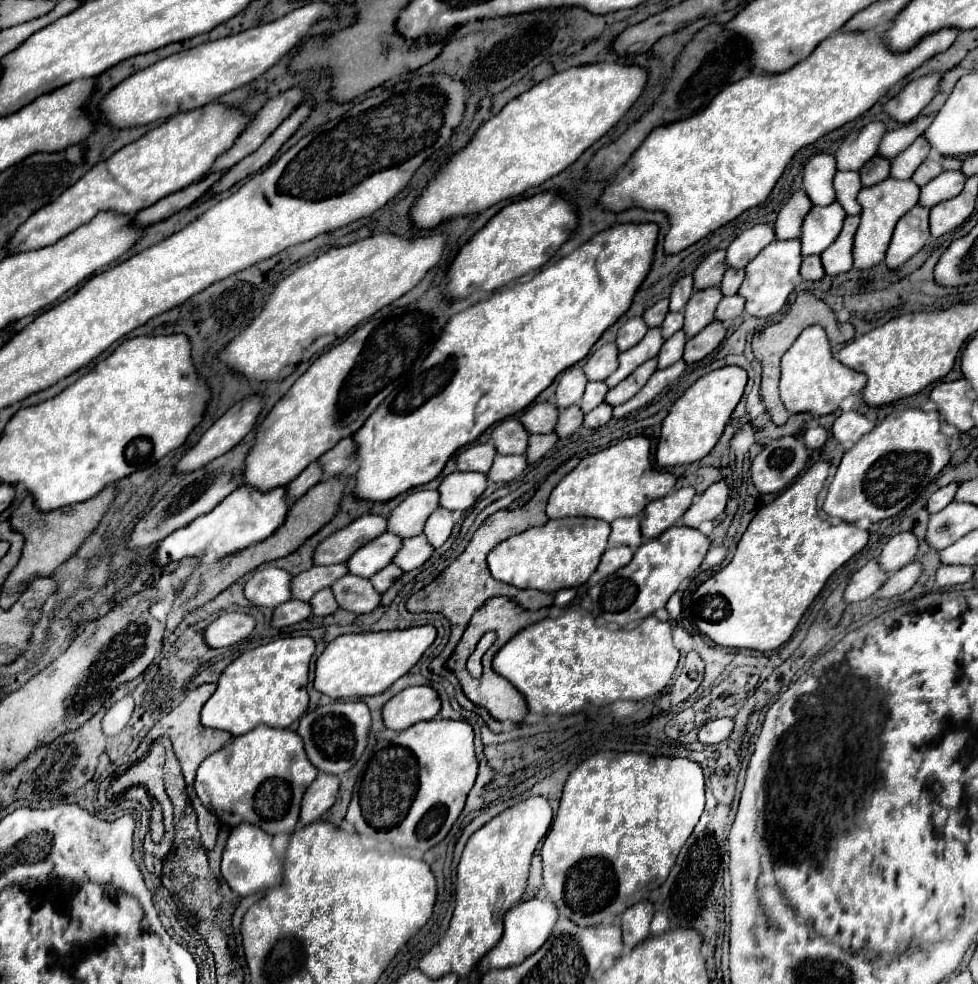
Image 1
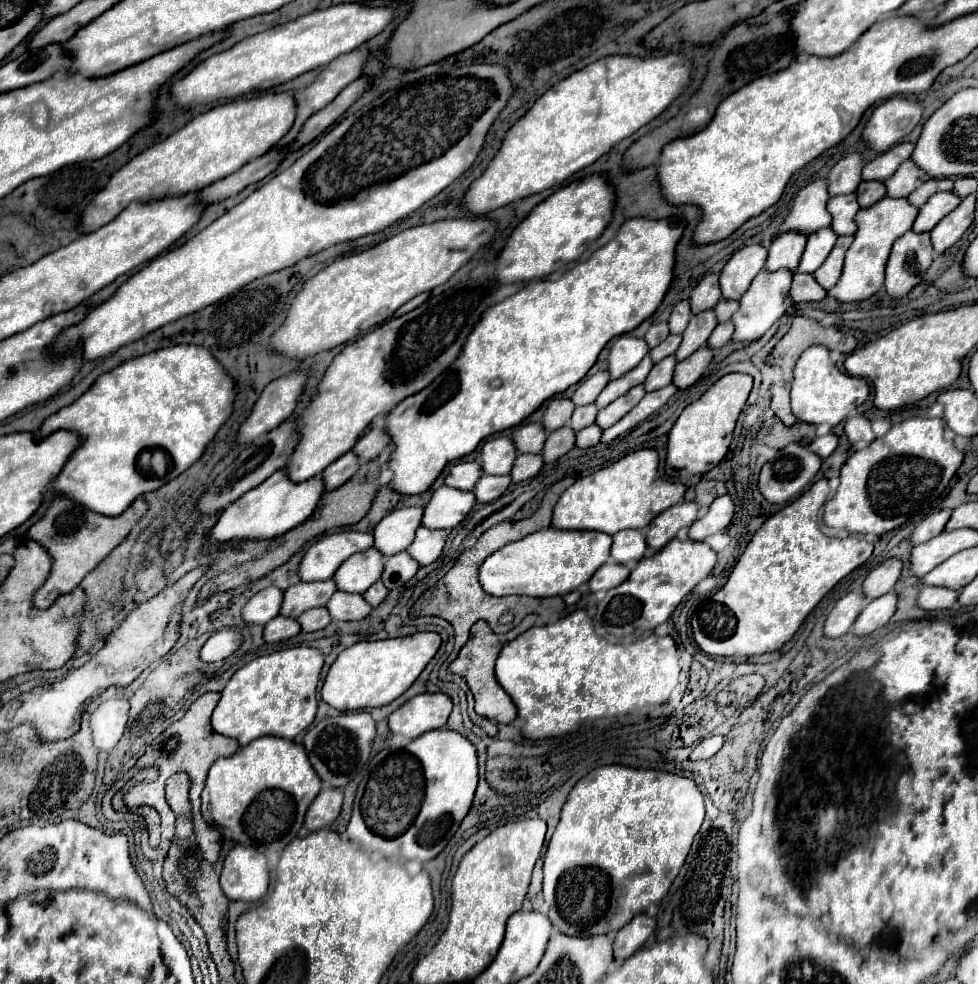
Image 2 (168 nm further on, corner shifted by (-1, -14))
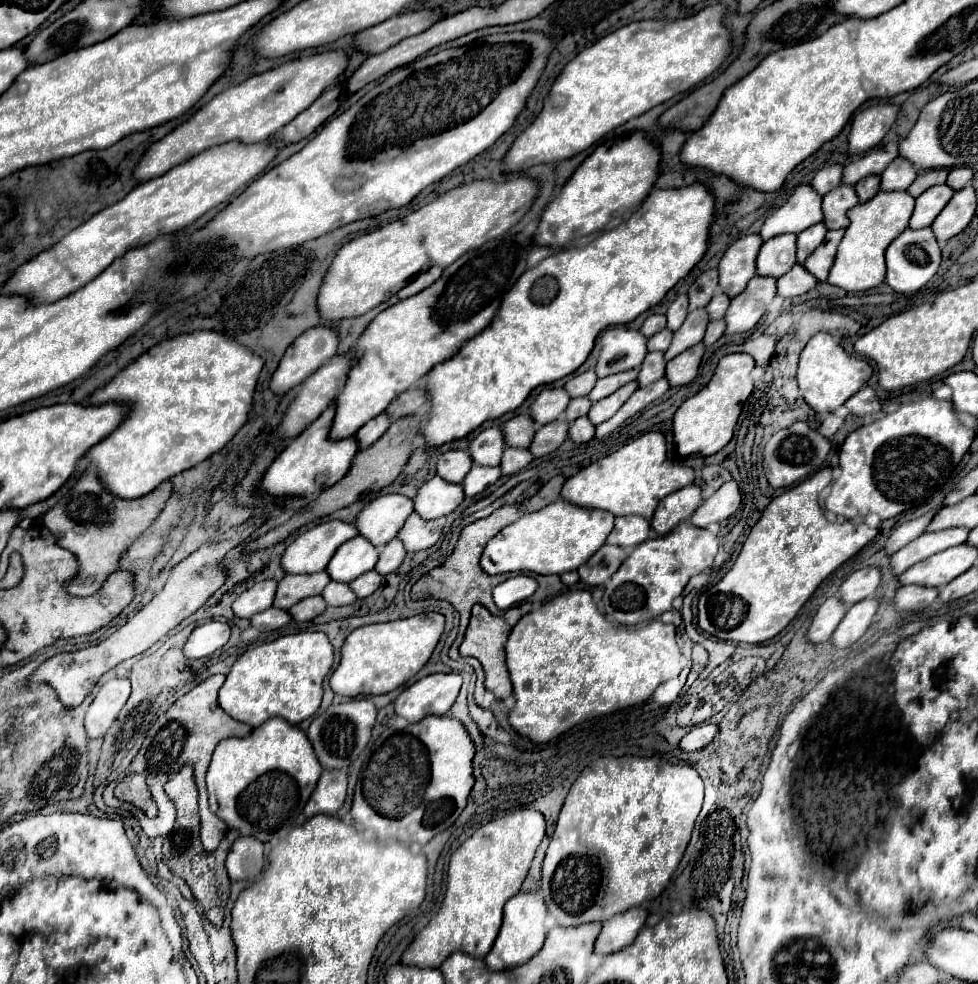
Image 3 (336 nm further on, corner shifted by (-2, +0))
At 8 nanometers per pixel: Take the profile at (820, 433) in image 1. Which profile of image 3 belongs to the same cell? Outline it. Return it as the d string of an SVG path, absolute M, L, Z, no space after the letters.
M831 413L831 415L827 415L827 417L823 419L823 423L821 423L821 427L819 427L819 433L825 435L825 437L831 437L833 433L837 433L837 429L839 429L841 425L843 425L843 419L837 417L835 413Z

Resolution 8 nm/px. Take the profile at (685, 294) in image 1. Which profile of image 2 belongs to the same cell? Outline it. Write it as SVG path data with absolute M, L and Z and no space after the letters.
M688 299L678 301L678 303L674 305L674 309L672 309L672 313L670 313L670 319L668 319L668 323L670 323L670 333L682 333L682 331L686 329L686 325L688 325L690 317L692 317L690 301L688 301Z

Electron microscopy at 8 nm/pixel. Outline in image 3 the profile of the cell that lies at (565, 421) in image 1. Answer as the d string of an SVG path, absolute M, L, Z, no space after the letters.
M557 419L553 423L539 427L531 445L529 445L531 455L545 457L545 455L553 453L567 439L567 431L569 431L569 423L565 419Z

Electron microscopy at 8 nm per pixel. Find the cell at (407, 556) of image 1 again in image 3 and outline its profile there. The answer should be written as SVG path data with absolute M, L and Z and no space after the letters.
M393 539L381 549L381 555L379 555L379 561L375 565L375 571L379 575L389 575L403 563L403 559L405 559L405 547L403 547L401 541Z

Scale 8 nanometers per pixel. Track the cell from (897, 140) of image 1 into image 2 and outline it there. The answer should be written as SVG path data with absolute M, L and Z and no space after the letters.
M898 143L892 149L880 153L876 159L872 159L868 165L864 165L862 169L862 177L872 181L886 181L902 161L906 161L912 155L914 143Z

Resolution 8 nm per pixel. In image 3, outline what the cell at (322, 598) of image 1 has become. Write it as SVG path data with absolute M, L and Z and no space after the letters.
M315 595L315 597L307 597L307 599L299 601L297 605L293 605L293 607L289 609L289 615L291 615L291 619L297 621L297 623L301 623L301 621L311 621L313 617L321 615L321 613L325 611L325 607L327 607L327 605L325 605L323 597L321 597L321 595Z

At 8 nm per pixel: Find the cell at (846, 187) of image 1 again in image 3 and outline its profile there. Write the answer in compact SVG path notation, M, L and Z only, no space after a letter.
M839 185L823 197L823 223L827 229L847 229L849 219L847 211L859 203L859 197L853 187Z

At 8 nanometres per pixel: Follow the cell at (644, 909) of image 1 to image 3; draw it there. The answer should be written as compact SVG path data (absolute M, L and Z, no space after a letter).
M633 907L627 913L619 913L613 919L609 919L595 941L595 953L611 955L623 949L625 945L631 945L631 941L635 941L639 929L643 927L645 919L647 911L643 907Z

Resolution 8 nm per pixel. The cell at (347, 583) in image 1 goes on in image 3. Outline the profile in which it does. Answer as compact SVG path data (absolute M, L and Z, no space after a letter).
M331 581L331 583L327 585L327 589L323 589L321 595L323 595L325 603L327 603L327 605L333 605L333 607L351 605L351 603L357 599L355 593L351 593L349 585L345 585L345 583L335 583L335 581Z

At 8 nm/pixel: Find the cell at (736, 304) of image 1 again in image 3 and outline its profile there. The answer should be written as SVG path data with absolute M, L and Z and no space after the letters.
M723 319L711 321L711 323L707 325L707 333L705 333L705 337L703 337L703 345L705 345L705 347L713 345L713 343L723 335L723 331L725 331L725 321L723 321Z

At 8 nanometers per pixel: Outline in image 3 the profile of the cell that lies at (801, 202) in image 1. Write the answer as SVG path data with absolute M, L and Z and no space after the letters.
M777 235L765 241L757 255L757 275L779 279L795 265L797 235Z

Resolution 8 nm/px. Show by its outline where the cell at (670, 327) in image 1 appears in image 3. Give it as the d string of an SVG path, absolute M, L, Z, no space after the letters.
M663 329L661 333L653 335L649 341L647 341L647 349L649 351L667 351L667 347L671 345L671 339L673 339L673 333L669 329Z

